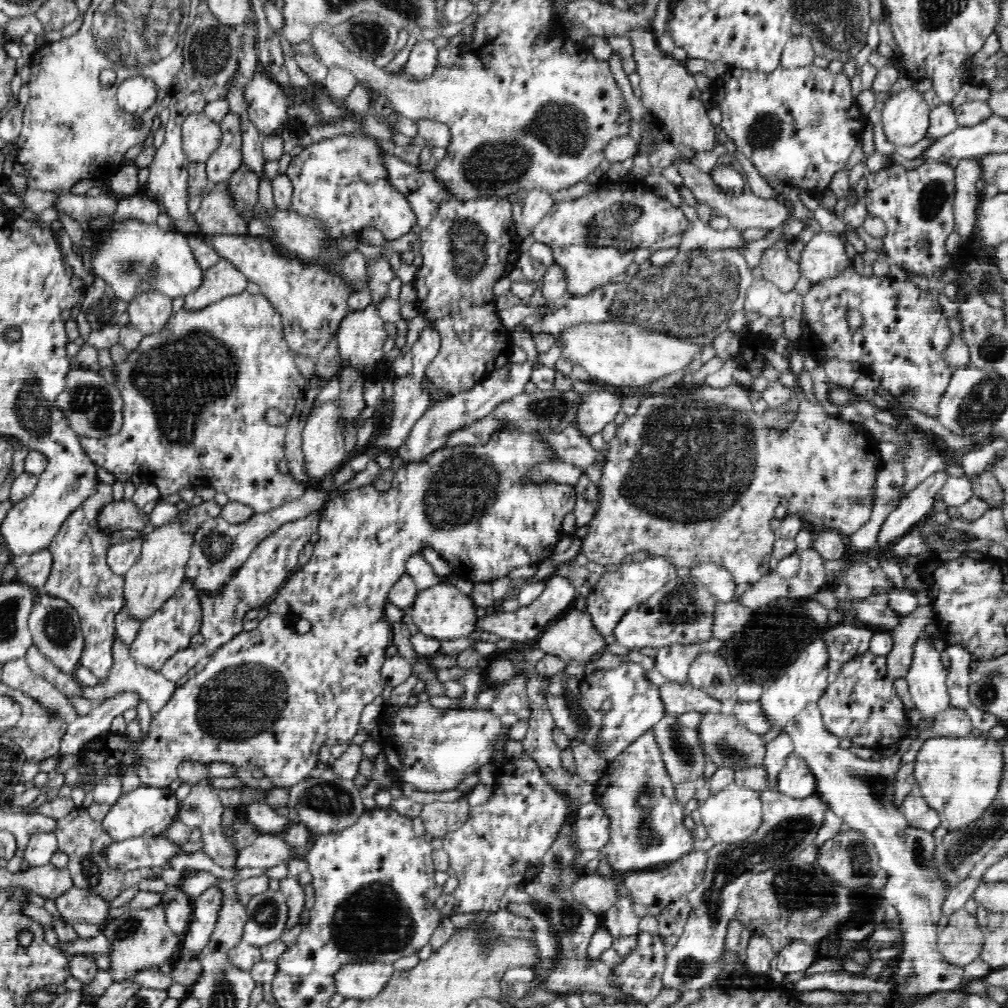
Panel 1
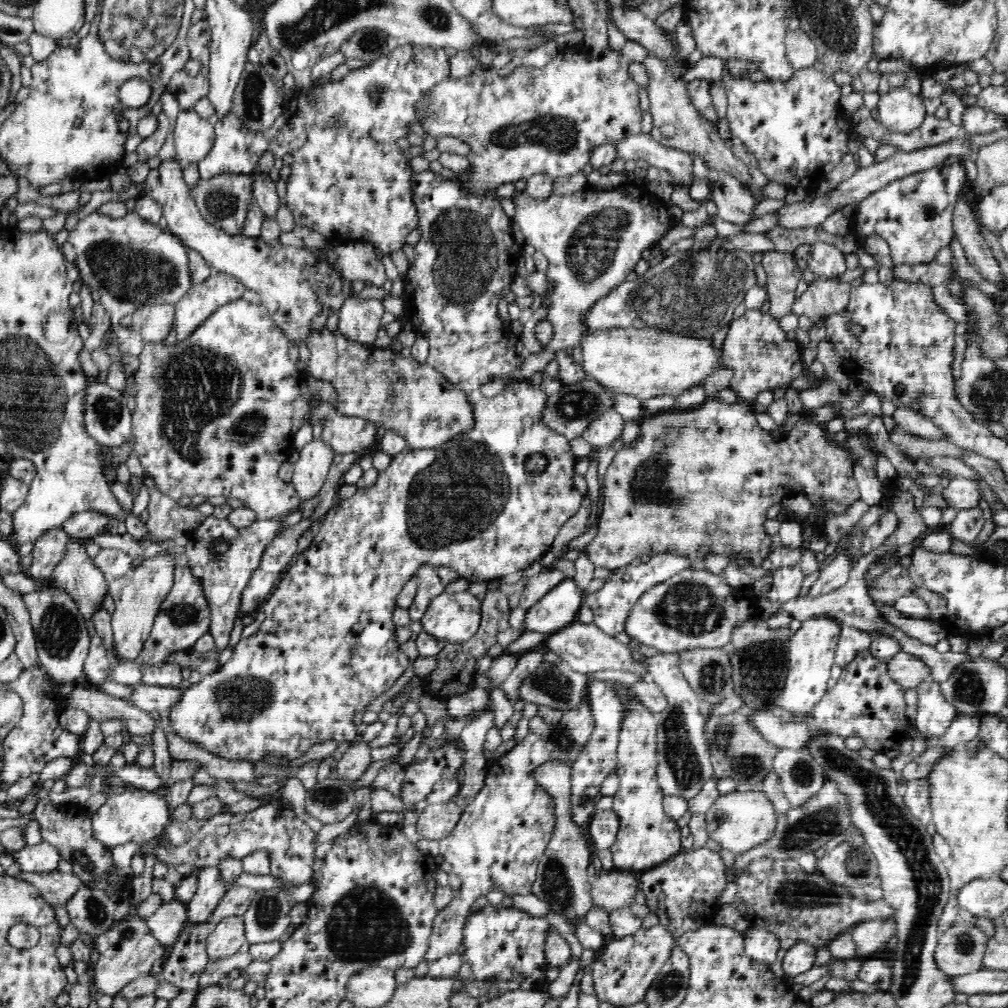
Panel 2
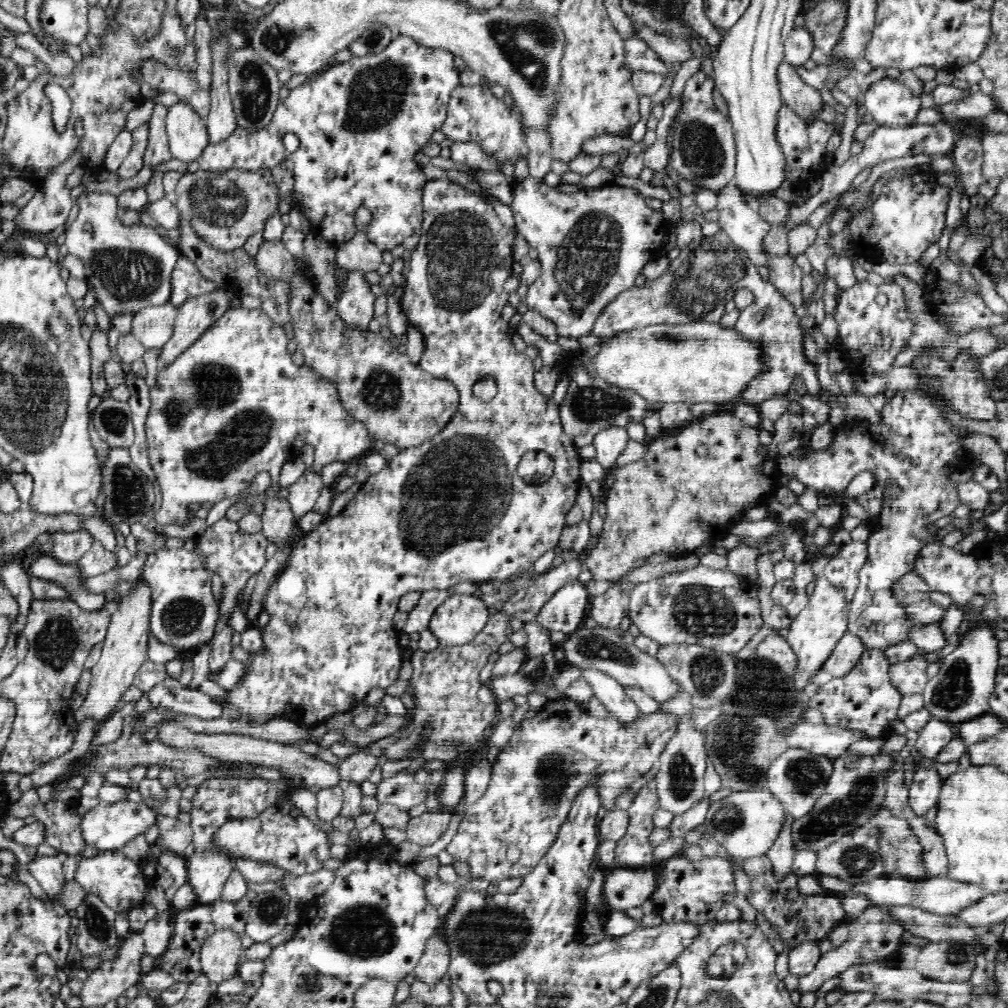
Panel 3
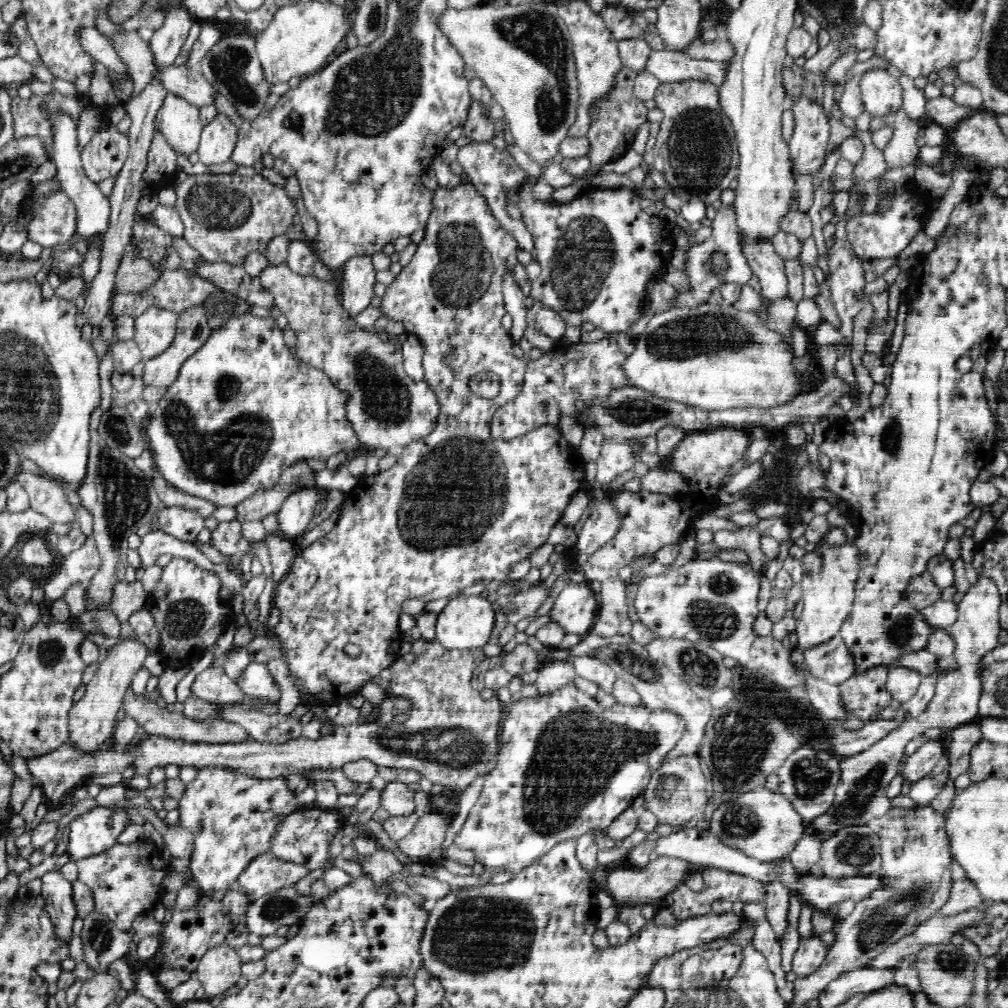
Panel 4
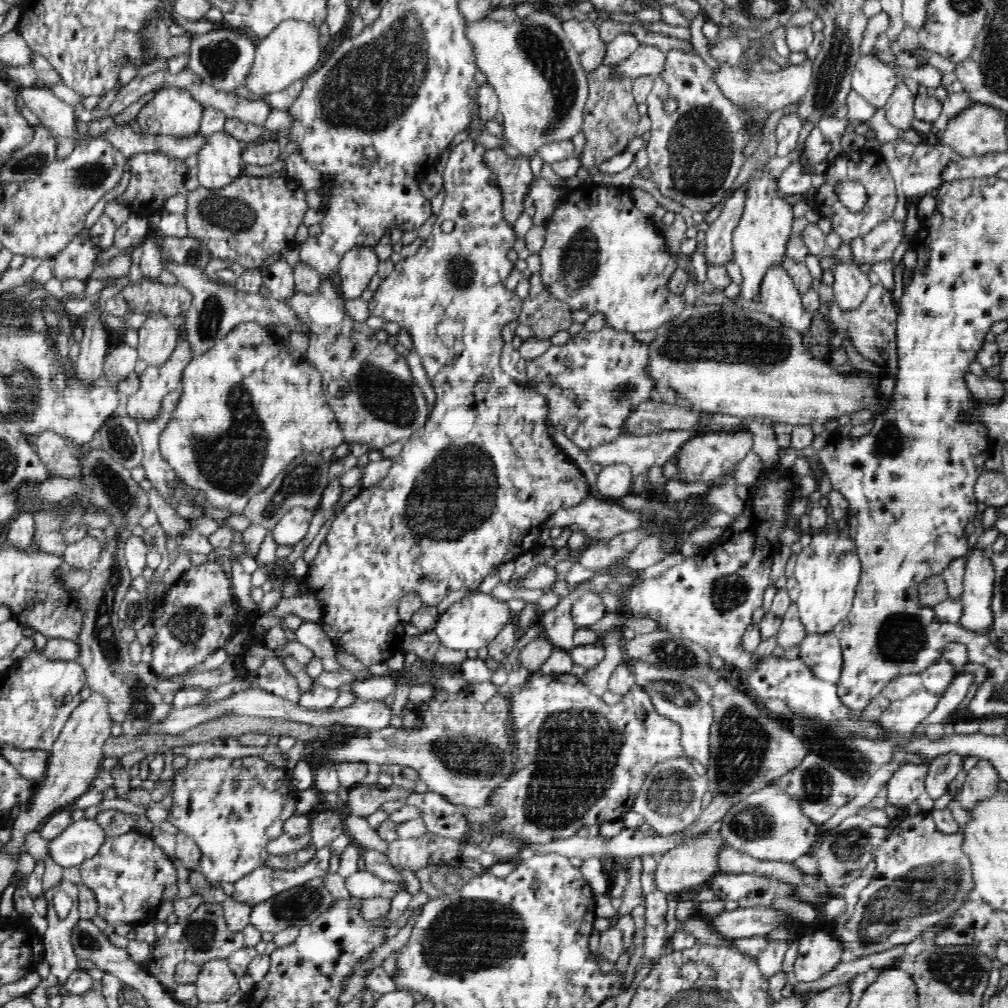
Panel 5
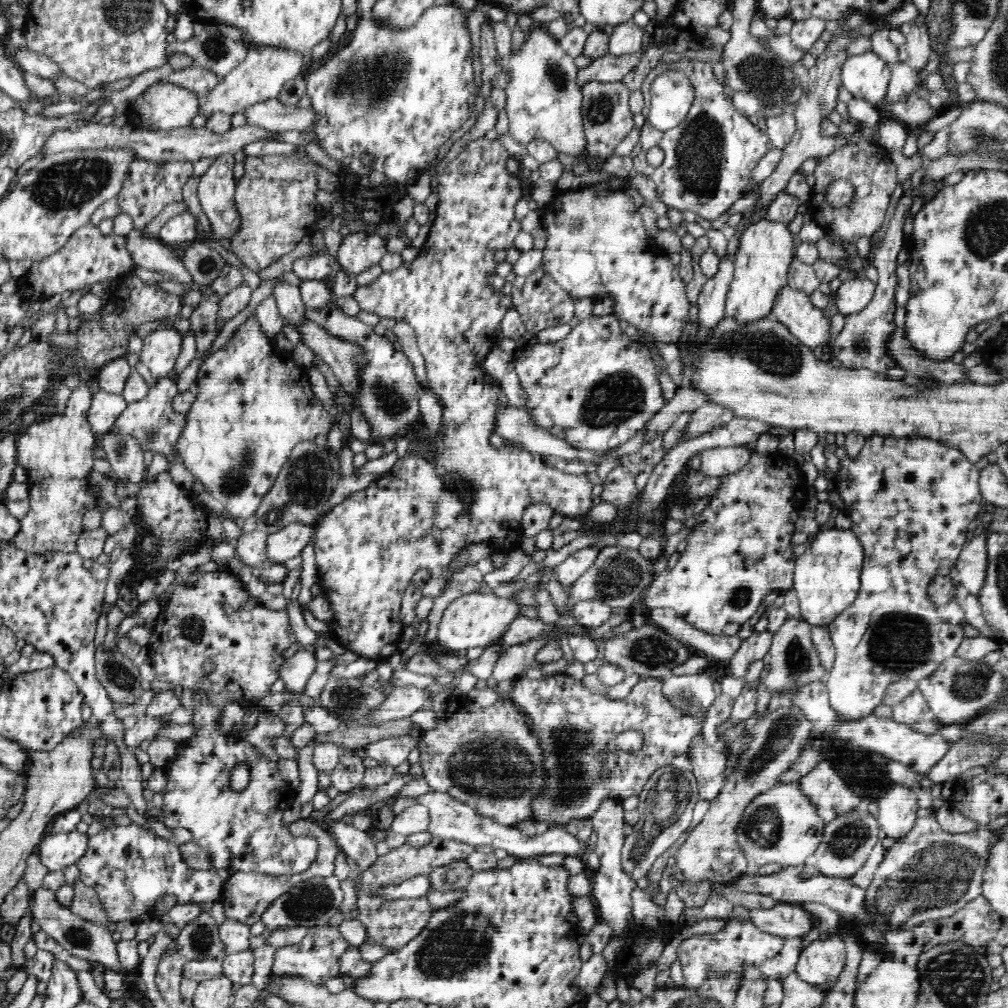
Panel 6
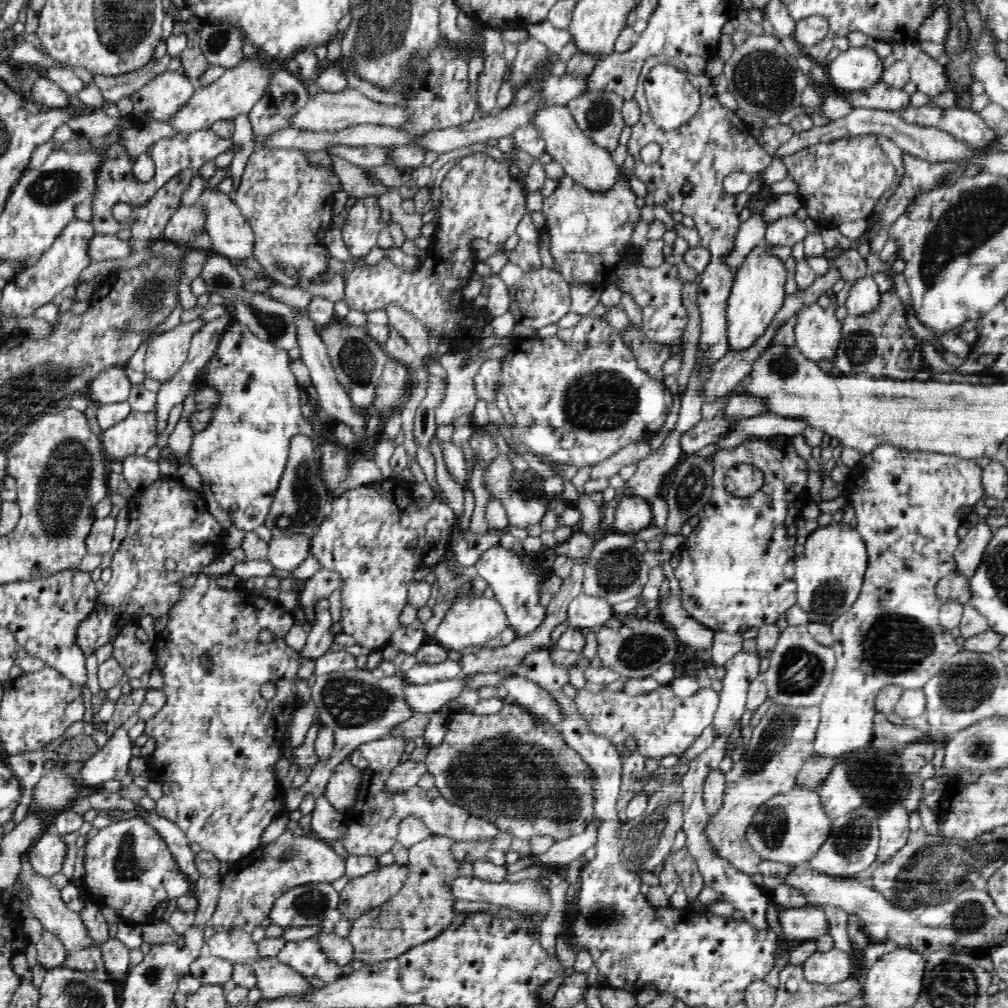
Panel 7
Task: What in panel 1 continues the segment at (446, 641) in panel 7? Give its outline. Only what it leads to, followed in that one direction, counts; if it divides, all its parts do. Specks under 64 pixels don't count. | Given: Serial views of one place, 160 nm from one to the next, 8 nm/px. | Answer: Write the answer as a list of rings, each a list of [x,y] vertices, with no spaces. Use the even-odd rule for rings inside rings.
[[[439,583],[431,588],[420,590],[414,598],[414,604],[409,609],[413,623],[419,628],[419,632],[425,636],[444,640],[453,640],[459,637],[469,637],[476,631],[478,607],[471,596],[466,596],[454,586]]]

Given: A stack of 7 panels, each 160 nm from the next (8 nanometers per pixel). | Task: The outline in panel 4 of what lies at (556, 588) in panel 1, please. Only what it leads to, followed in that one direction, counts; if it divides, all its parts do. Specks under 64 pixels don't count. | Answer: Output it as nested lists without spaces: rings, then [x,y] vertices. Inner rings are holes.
[[[589,583],[568,584],[550,610],[550,621],[562,625],[566,632],[584,637],[595,623],[599,610],[596,595]]]

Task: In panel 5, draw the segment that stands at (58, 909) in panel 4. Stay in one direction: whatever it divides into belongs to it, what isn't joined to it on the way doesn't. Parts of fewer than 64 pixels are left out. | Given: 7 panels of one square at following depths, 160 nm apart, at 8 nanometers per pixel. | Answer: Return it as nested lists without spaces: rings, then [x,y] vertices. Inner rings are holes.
[[[63,879],[58,886],[44,892],[47,900],[46,919],[48,927],[43,935],[43,947],[46,949],[46,960],[49,964],[49,972],[53,974],[58,982],[56,989],[60,991],[61,997],[66,997],[65,988],[70,976],[77,967],[78,960],[71,943],[71,930],[81,919],[78,910],[78,888],[77,884]],[[58,890],[63,890],[72,899],[72,907],[66,918],[60,918],[54,909],[54,895]]]

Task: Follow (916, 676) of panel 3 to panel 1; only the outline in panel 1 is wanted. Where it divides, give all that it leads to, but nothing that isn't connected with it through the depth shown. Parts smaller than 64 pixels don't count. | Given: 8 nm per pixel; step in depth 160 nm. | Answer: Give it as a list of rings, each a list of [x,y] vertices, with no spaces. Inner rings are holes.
[[[933,605],[919,606],[908,616],[901,617],[898,626],[889,630],[894,645],[886,656],[887,671],[891,677],[904,677],[913,662],[914,648],[924,628],[936,619]]]

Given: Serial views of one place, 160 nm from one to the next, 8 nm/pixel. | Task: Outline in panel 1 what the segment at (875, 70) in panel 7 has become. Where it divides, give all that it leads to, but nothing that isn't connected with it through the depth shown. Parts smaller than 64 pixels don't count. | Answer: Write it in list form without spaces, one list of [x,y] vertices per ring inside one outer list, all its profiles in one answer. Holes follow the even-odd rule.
[[[913,88],[896,94],[885,103],[882,130],[896,146],[912,147],[929,130],[930,106]]]

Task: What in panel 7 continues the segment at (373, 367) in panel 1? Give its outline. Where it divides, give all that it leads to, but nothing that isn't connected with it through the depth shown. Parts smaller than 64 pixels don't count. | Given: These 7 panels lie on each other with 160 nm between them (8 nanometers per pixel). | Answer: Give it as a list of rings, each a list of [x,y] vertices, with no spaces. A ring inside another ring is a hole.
[[[364,197],[347,210],[347,220],[341,230],[345,246],[354,258],[366,256],[377,247],[378,232],[389,223],[380,217],[383,206],[379,197]]]

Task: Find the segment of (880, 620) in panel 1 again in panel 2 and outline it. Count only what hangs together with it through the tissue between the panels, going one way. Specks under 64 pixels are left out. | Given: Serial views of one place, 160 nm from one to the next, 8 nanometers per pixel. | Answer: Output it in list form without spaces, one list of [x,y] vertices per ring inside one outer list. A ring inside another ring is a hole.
[[[877,605],[880,616],[886,622],[906,633],[911,638],[917,639],[928,646],[936,645],[948,638],[948,631],[942,622],[928,619],[915,619],[902,616],[893,605]]]

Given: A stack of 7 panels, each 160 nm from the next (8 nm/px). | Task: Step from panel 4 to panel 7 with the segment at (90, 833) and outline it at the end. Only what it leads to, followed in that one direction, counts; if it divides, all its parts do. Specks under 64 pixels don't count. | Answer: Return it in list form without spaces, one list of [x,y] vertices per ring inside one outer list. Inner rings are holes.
[[[53,830],[44,833],[26,854],[32,868],[49,879],[61,872],[65,856],[66,843],[62,840],[62,835]]]

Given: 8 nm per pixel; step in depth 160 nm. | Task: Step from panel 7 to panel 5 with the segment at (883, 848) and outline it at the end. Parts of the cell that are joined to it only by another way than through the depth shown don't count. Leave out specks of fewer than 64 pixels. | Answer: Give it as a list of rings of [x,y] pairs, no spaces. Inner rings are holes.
[[[925,761],[919,765],[911,762],[902,765],[887,782],[887,803],[900,807],[918,801],[918,797],[925,792],[928,771],[929,765]]]

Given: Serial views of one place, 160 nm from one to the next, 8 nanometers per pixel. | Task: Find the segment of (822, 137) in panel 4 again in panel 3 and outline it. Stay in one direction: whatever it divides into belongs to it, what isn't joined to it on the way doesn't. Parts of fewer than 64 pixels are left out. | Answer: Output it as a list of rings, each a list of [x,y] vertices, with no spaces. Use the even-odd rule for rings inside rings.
[[[786,61],[780,62],[776,69],[776,80],[785,104],[796,109],[806,123],[812,124],[823,107],[820,92],[805,84],[798,76],[796,68]]]

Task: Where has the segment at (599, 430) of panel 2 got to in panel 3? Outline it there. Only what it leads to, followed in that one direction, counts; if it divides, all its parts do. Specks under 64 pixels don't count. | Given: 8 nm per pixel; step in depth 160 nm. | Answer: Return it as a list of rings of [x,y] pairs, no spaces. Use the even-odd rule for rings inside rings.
[[[611,425],[610,428],[602,428],[594,436],[592,444],[595,447],[594,459],[604,468],[614,467],[618,456],[624,452],[628,440],[628,433],[624,426]]]

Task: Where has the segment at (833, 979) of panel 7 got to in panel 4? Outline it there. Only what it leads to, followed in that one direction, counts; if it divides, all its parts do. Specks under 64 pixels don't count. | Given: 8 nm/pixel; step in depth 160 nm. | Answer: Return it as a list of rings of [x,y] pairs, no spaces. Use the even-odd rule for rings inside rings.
[[[818,935],[800,939],[798,950],[794,953],[791,970],[798,977],[806,977],[820,968],[830,946],[827,946]]]

